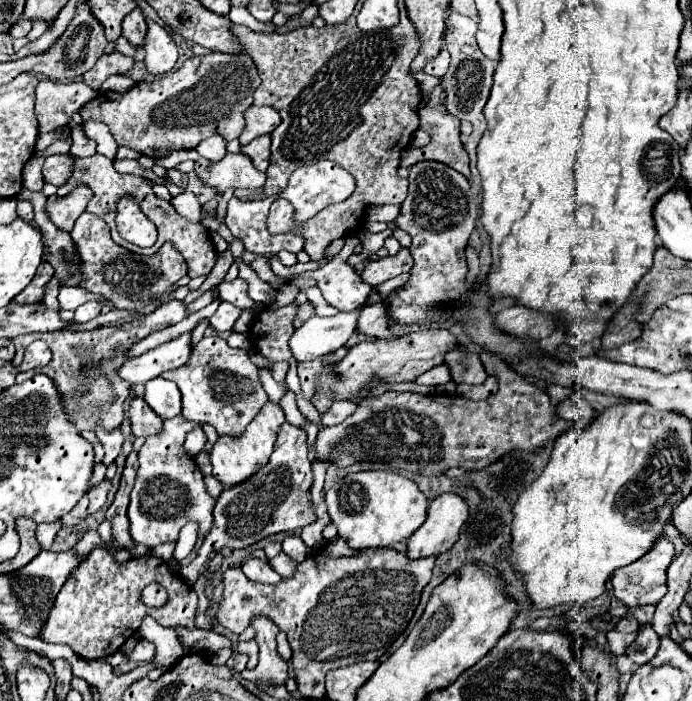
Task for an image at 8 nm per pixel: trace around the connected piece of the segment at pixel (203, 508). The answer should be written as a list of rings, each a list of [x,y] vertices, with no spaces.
[[[181,414],[177,418],[169,418],[169,420],[163,422],[161,434],[153,434],[153,438],[147,438],[145,444],[141,446],[141,450],[139,450],[137,480],[135,480],[135,486],[133,486],[133,492],[131,492],[131,504],[129,504],[129,510],[127,510],[127,516],[129,516],[129,522],[131,522],[129,530],[131,530],[131,536],[137,544],[153,548],[157,544],[177,540],[179,530],[187,522],[199,524],[199,536],[201,538],[205,538],[209,534],[209,530],[213,528],[213,506],[215,506],[217,500],[207,492],[203,474],[201,474],[199,466],[195,464],[195,460],[191,456],[187,456],[185,450],[183,450],[185,434],[191,428],[193,428],[193,422],[185,422],[185,418],[181,418]]]

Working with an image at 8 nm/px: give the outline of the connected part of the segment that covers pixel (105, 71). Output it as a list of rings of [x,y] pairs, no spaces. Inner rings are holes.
[[[113,50],[111,54],[103,54],[95,66],[83,74],[83,82],[87,86],[93,86],[93,88],[101,88],[101,84],[113,76],[113,74],[125,74],[133,68],[135,60],[129,58],[129,56],[123,56],[121,52]]]

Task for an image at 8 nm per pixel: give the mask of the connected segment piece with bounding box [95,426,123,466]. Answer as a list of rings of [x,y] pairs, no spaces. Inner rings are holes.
[[[97,426],[97,428],[95,428],[95,434],[97,434],[97,438],[101,440],[101,444],[103,444],[103,448],[105,448],[103,464],[109,466],[109,464],[117,458],[119,450],[121,450],[121,444],[123,444],[121,426],[117,426],[117,430],[105,430],[103,426]]]

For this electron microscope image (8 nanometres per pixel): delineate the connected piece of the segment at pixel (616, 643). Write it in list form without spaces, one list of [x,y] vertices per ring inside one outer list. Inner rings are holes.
[[[615,630],[607,632],[607,642],[609,642],[609,648],[615,656],[621,656],[625,652],[625,648],[629,646],[629,642],[633,642],[633,640],[635,640],[635,634],[621,634]]]

